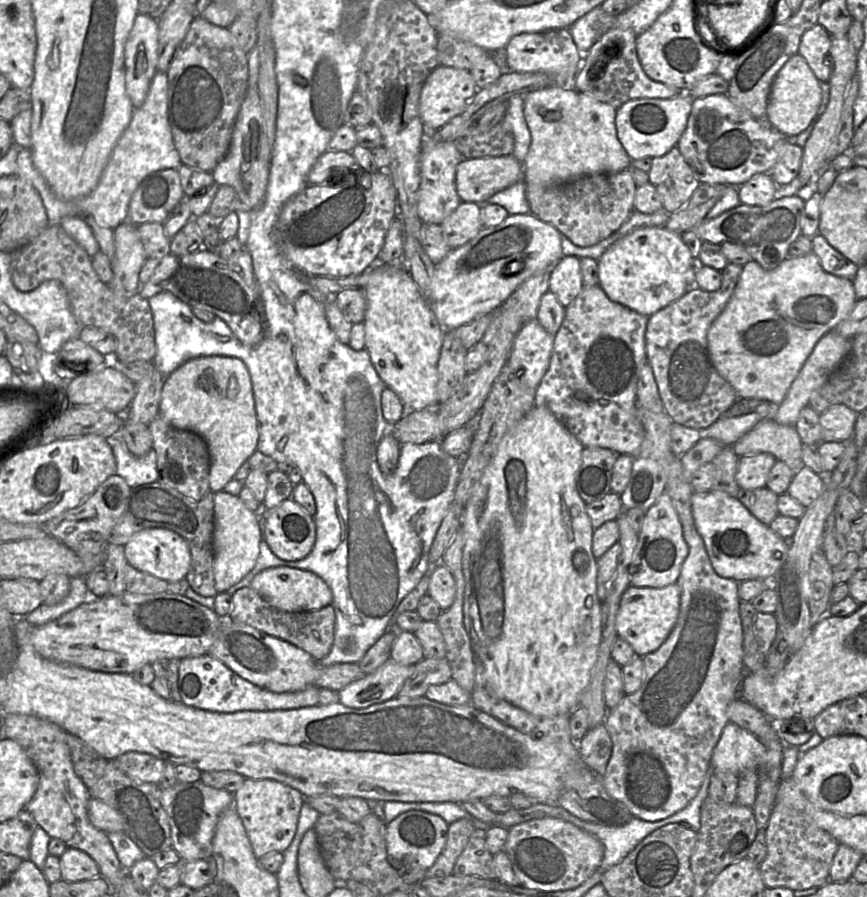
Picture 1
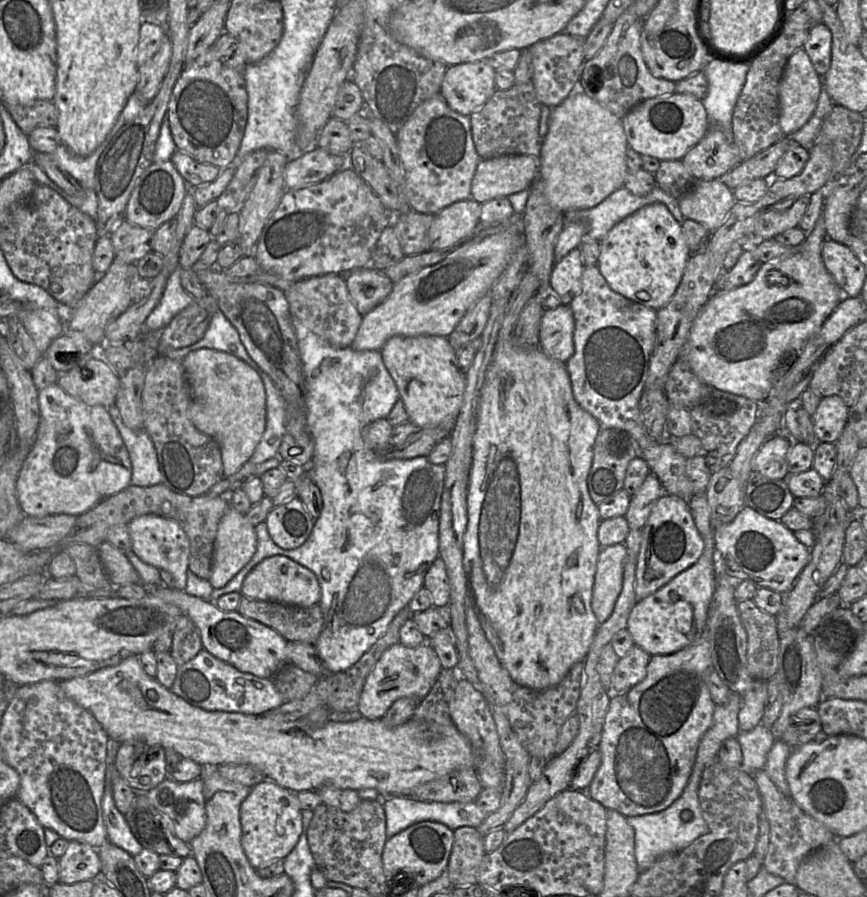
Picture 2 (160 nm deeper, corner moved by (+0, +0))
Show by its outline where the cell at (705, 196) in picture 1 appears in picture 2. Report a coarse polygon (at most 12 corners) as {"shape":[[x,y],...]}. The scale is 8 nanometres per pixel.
{"shape":[[786,136],[744,159],[720,179],[732,190],[767,178],[797,143]]}

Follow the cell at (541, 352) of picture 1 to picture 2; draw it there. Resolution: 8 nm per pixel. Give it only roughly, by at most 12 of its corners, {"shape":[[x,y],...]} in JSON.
{"shape":[[569,305],[545,310],[539,348],[566,363],[574,354]]}

